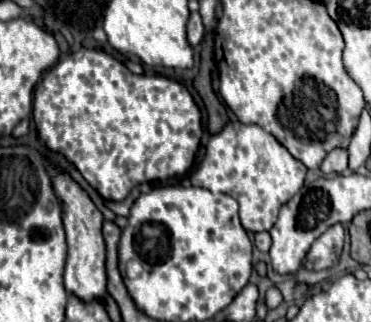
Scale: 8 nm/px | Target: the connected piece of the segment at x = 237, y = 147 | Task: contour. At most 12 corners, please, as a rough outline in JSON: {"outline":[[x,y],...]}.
{"outline":[[255,124],[211,136],[191,184],[269,232],[307,168]]}

